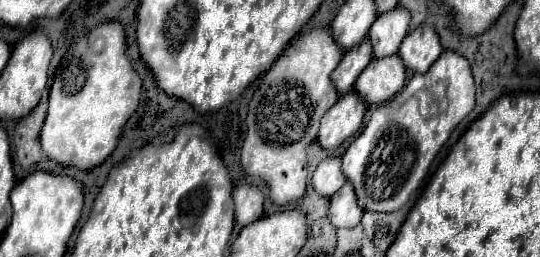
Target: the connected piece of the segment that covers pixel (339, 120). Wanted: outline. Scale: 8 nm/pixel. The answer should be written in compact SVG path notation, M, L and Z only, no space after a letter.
M348 92L338 98L338 102L322 116L320 120L320 130L316 142L324 148L338 148L344 140L352 138L364 120L366 112L366 102L358 92Z

